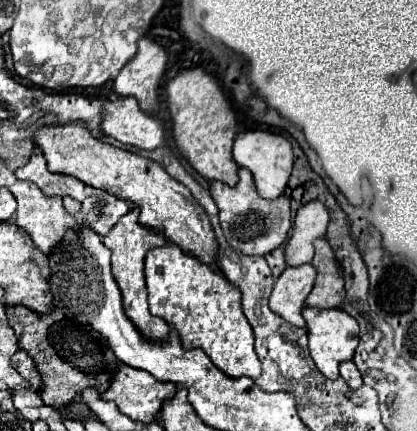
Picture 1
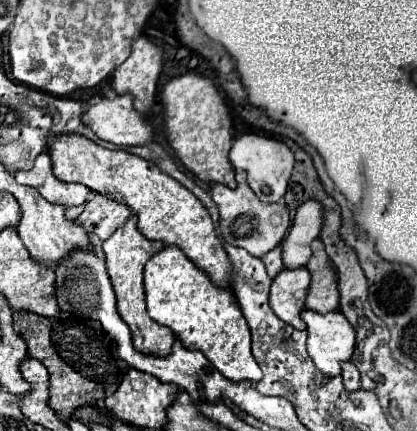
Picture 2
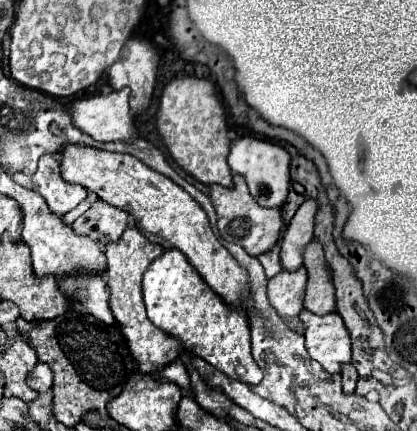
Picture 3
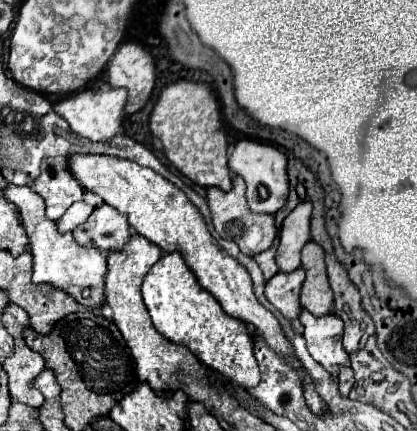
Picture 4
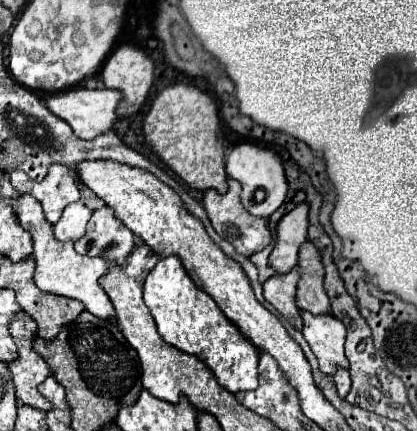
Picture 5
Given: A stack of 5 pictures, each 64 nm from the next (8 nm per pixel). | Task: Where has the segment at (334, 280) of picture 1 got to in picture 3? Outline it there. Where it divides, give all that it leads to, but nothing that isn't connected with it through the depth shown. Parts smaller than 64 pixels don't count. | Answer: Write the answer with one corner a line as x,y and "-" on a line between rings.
312,240
304,250
304,268
308,270
308,286
306,286
306,298
304,308
314,314
328,314
336,308
336,296
334,296
334,284
332,274
328,270
322,244
318,240

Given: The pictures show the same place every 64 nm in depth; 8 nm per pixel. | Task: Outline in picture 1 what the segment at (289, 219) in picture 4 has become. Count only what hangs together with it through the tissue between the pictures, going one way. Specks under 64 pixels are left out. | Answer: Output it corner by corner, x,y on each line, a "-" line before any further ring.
318,200
308,202
298,210
292,236
286,244
286,264
288,266
302,266
302,264
312,262
312,256
314,256
312,242
316,238
326,236
328,222
330,222
328,210

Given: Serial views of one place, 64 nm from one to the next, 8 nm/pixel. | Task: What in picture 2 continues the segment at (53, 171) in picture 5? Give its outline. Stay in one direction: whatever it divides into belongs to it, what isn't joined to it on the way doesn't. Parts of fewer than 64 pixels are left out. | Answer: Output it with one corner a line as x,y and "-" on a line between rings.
42,152
36,160
34,166
30,170
18,170
14,174
18,184
24,186
32,186
38,192
42,192
42,196
52,202
52,204
62,204
62,206
78,206
86,202
86,194
90,192
84,184
76,184
76,182
62,182
52,174
50,168
50,156
46,152

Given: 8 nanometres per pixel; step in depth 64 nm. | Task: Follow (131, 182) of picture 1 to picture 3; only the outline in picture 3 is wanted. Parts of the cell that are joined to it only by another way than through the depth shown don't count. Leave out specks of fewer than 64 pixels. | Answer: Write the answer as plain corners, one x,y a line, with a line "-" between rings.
66,144
62,146
60,156
60,176
66,182
82,184
86,190
98,194
98,198
104,202
124,208
134,216
134,222
138,222
140,234
164,248
182,250
206,284
214,288
228,304
240,308
240,296
244,296
244,288
248,288
248,274
218,242
206,212
184,188
130,154
106,152
84,144

